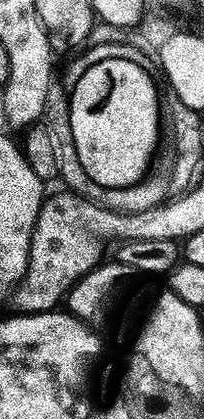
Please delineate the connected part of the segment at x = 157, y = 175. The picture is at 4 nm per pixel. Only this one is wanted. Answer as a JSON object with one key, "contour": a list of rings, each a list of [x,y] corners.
{"contour":[[[55,82],[49,90],[48,104],[45,106],[42,123],[44,125],[47,124],[47,144],[51,147],[51,156],[55,159],[55,168],[59,171],[60,178],[67,183],[64,185],[75,195],[80,196],[82,200],[88,200],[90,204],[95,204],[98,208],[104,208],[122,216],[152,212],[155,207],[164,203],[172,195],[172,169],[170,167],[166,166],[160,172],[158,170],[154,171],[148,178],[144,178],[141,183],[134,184],[128,188],[106,188],[97,182],[93,182],[93,178],[89,178],[85,166],[81,166],[81,158],[75,149],[69,92],[68,89],[63,89],[60,84]]]}

